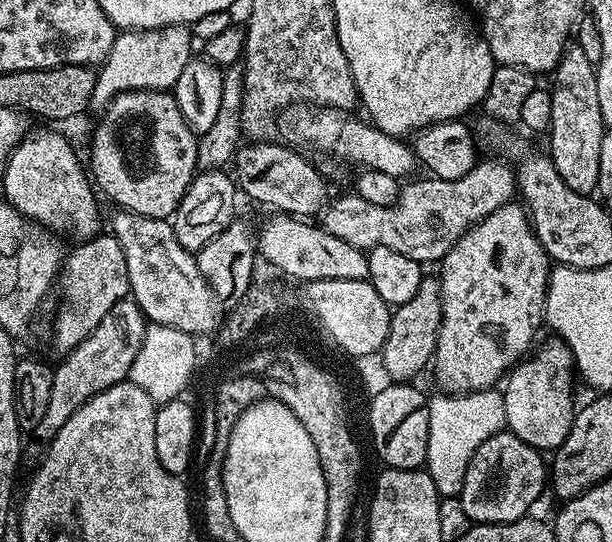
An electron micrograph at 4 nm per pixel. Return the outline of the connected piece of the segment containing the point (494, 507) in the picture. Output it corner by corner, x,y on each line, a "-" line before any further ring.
503,432
484,440
480,448
472,456
468,464
468,472
464,476
461,499
464,512
475,523
483,522
511,522
517,518
525,518
531,513
530,505
542,494
542,489
548,486
548,462
536,447
529,446
523,440
509,432

